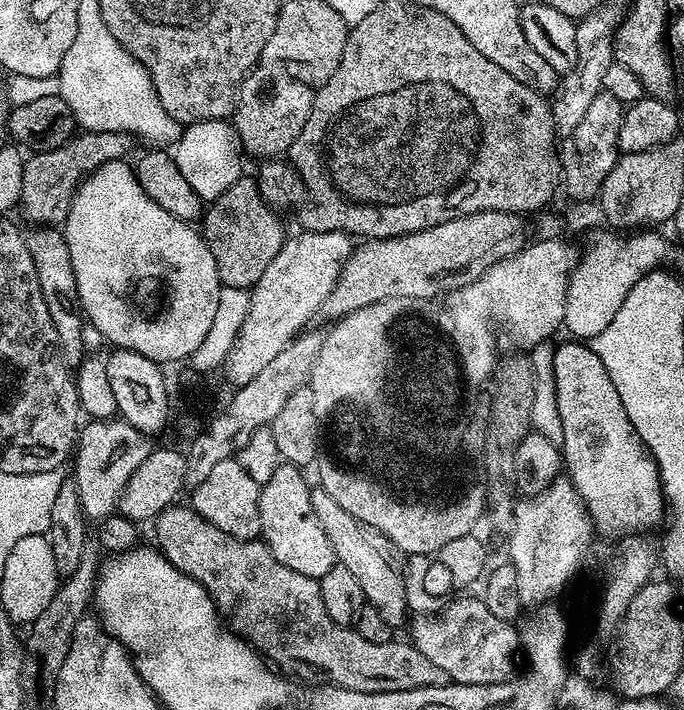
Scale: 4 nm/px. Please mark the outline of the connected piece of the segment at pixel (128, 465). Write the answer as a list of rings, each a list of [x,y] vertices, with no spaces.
[[[123,418],[89,419],[81,427],[74,449],[74,481],[81,500],[81,510],[89,521],[105,520],[117,511],[126,482],[130,482],[130,474],[134,474],[134,470],[138,470],[138,466],[146,462],[153,450],[153,441],[148,440],[151,439],[145,433],[130,426]]]

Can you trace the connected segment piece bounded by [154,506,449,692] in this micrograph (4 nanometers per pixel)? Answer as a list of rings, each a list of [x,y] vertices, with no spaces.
[[[180,507],[166,508],[156,517],[155,547],[164,553],[164,557],[175,568],[197,580],[211,594],[217,609],[225,617],[236,616],[237,622],[240,623],[239,631],[243,633],[248,643],[263,653],[277,669],[288,674],[296,671],[297,677],[313,672],[316,678],[323,678],[329,684],[337,684],[346,690],[359,692],[442,688],[449,683],[446,670],[430,662],[430,658],[426,658],[426,654],[422,654],[422,650],[415,648],[411,642],[399,644],[399,639],[396,638],[388,640],[385,644],[366,642],[366,638],[362,638],[362,634],[358,634],[355,627],[334,622],[334,618],[326,612],[326,602],[322,602],[319,579],[315,576],[298,574],[290,570],[290,566],[282,566],[282,562],[274,558],[274,554],[263,539],[239,540],[218,530],[218,526],[203,520],[196,513],[195,508]]]

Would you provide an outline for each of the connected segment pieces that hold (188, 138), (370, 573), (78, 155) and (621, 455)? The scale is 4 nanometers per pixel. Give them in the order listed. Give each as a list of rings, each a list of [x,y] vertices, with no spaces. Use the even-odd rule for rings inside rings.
[[[200,120],[197,124],[189,124],[180,133],[180,139],[174,145],[174,155],[178,170],[182,170],[182,178],[192,188],[194,194],[200,196],[201,201],[211,202],[224,194],[230,186],[233,186],[242,177],[240,171],[240,156],[242,149],[240,139],[236,136],[236,129],[228,120]]]
[[[316,486],[312,488],[314,514],[318,514],[318,522],[322,522],[322,530],[326,530],[326,538],[330,538],[332,552],[336,555],[336,563],[351,570],[354,578],[362,585],[362,594],[371,607],[376,608],[382,618],[394,630],[400,630],[404,624],[404,615],[409,615],[408,587],[404,581],[406,575],[406,556],[394,542],[390,542],[381,532],[368,524],[354,519],[326,490]]]
[[[81,131],[73,135],[72,139],[67,140],[58,150],[46,150],[45,152],[31,153],[25,159],[24,169],[22,170],[22,192],[20,194],[19,211],[24,211],[24,216],[29,220],[32,226],[60,226],[63,225],[64,219],[68,217],[68,211],[72,205],[72,194],[76,190],[77,184],[100,164],[106,160],[123,160],[129,154],[133,137],[126,135],[124,132],[89,132]]]
[[[571,342],[572,344],[559,345],[553,354],[554,378],[557,386],[557,406],[558,414],[562,418],[563,443],[562,443],[562,464],[566,469],[567,479],[572,481],[576,488],[576,493],[582,498],[582,502],[588,508],[588,513],[592,515],[592,523],[597,529],[605,528],[608,532],[620,532],[623,528],[628,530],[644,530],[640,528],[652,528],[656,523],[663,521],[666,516],[666,501],[663,492],[660,491],[660,471],[656,465],[656,459],[648,453],[648,447],[642,442],[638,430],[626,418],[626,406],[622,406],[622,398],[618,398],[618,390],[614,390],[614,382],[610,382],[610,374],[606,374],[606,366],[602,366],[602,358],[587,343]]]

